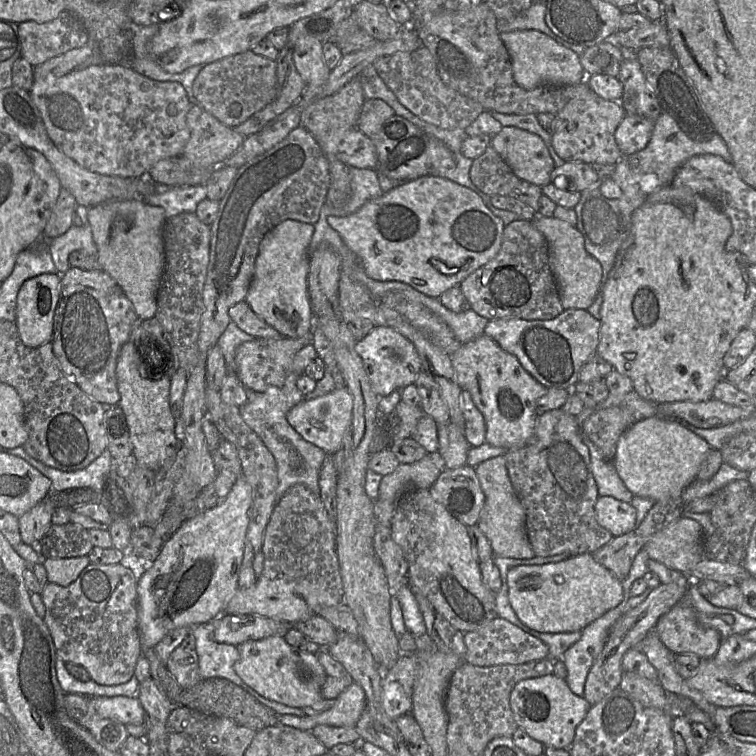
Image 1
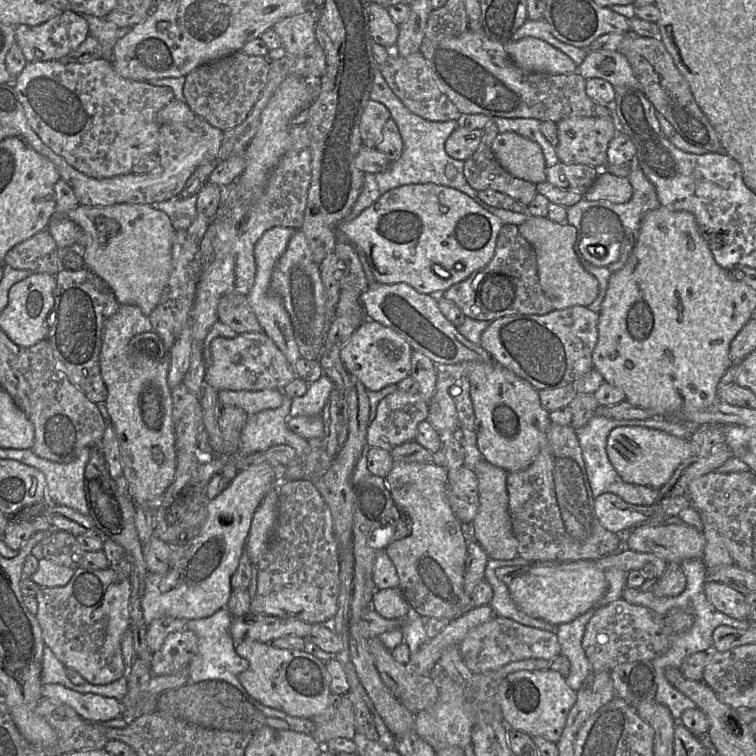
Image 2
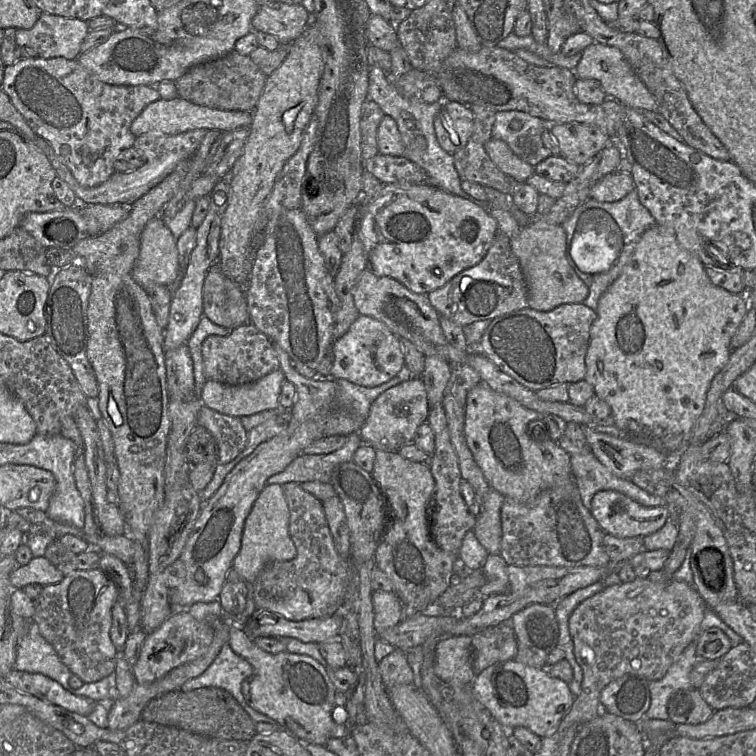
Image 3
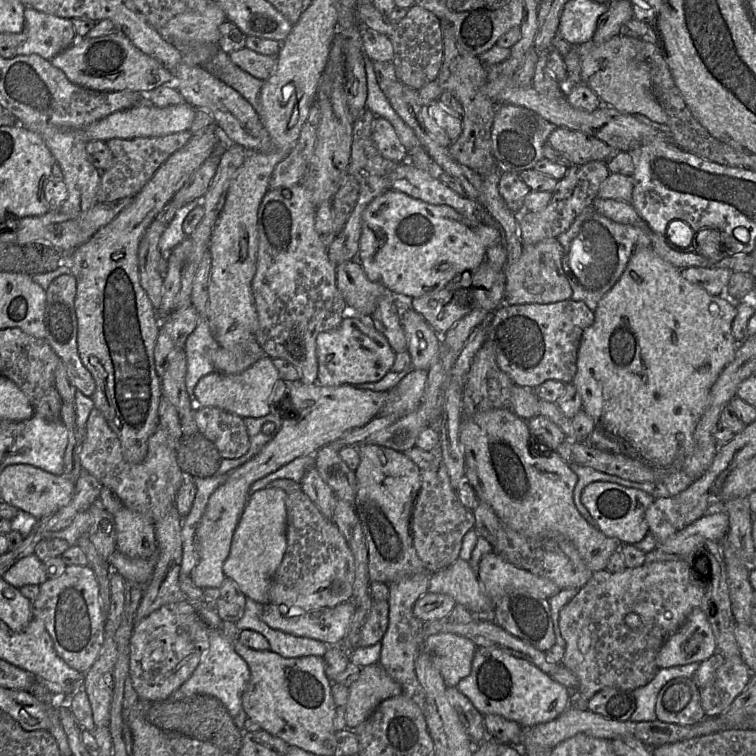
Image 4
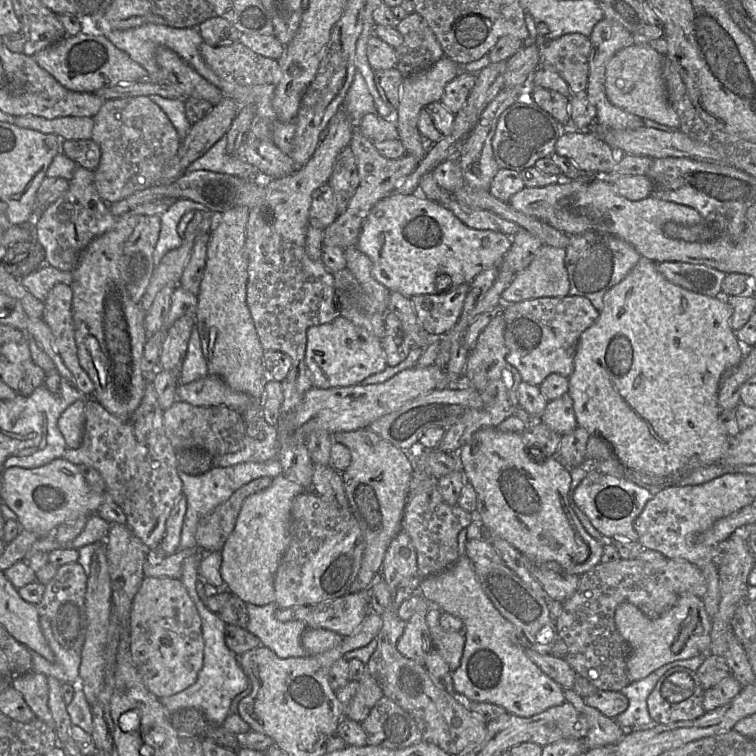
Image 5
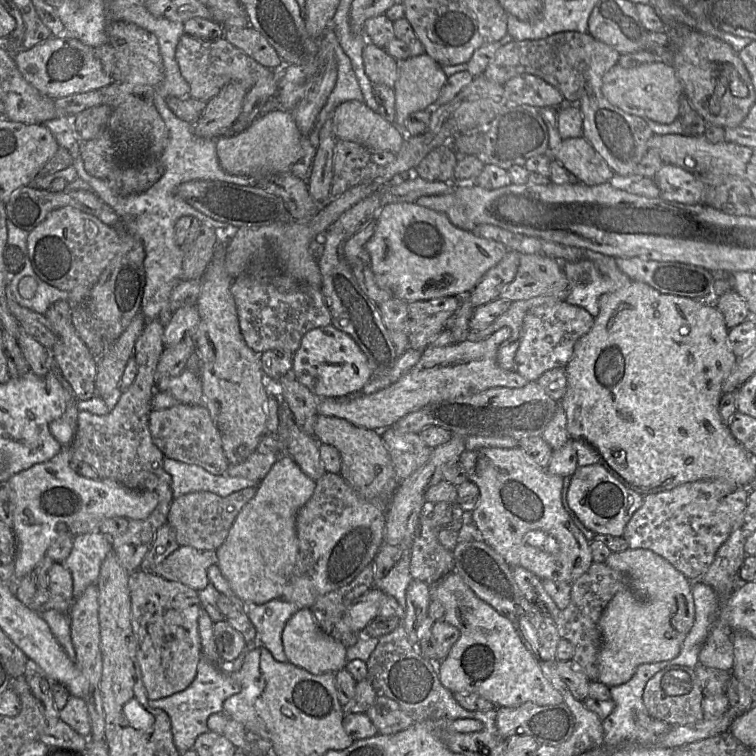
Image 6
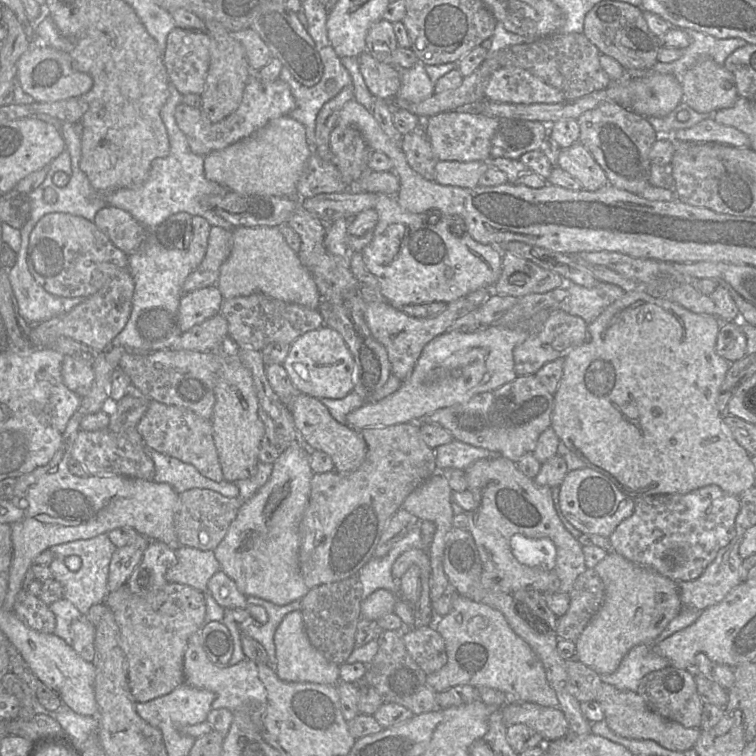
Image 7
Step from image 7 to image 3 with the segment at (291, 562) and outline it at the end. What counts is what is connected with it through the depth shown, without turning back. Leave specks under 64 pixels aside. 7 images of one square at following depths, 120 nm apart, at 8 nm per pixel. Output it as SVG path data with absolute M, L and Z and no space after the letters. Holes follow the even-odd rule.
M266 485L245 520L241 547L233 560L232 569L247 583L254 583L267 563L288 561L295 556L296 548L289 534L289 508L282 485Z

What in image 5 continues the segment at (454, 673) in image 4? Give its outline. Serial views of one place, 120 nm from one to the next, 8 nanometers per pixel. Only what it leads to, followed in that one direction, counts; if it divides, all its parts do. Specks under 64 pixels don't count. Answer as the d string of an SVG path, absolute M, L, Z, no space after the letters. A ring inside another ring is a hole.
M430 606L426 614L426 623L433 646L438 650L449 666L455 671L461 662L465 645L463 632L445 631L440 625L442 611L437 606Z

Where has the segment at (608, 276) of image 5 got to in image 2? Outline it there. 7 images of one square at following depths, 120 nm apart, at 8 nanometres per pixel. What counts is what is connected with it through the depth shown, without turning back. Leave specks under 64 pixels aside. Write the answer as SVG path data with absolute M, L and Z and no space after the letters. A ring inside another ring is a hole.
M635 157L629 165L630 173L627 178L632 186L632 196L628 202L616 204L606 200L588 201L582 198L567 209L566 223L574 226L577 230L576 253L580 259L580 263L588 273L597 278L599 283L597 298L587 306L589 310L597 314L600 312L600 306L604 300L610 276L624 266L636 244L642 217L648 211L654 210L660 206L654 185L646 178ZM588 246L595 247L592 250L595 252L593 256L587 251L586 247Z

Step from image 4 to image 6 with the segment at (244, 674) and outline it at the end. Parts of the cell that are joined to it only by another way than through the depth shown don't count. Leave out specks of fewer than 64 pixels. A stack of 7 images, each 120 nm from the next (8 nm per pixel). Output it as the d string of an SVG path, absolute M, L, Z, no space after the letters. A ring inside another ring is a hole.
M201 655L197 674L185 690L169 697L150 700L149 706L164 710L171 720L171 731L174 744L182 755L193 749L198 736L209 731L207 720L212 714L223 712L224 701L240 691L240 686L222 669L205 656Z

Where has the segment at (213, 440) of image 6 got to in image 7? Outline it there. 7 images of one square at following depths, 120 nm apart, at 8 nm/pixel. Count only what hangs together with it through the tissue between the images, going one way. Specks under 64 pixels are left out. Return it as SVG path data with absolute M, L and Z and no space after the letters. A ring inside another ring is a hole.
M149 400L146 413L136 425L146 445L157 452L193 465L206 478L215 482L222 481L224 476L212 435L211 420L183 407Z

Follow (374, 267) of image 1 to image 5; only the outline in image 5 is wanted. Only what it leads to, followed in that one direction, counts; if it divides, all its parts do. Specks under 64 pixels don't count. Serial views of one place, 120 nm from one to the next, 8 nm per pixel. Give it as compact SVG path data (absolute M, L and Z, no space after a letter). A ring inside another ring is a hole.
M420 193L390 194L366 217L357 242L372 263L373 278L406 297L440 294L470 284L484 270L499 265L511 247L511 237L473 229L445 206Z

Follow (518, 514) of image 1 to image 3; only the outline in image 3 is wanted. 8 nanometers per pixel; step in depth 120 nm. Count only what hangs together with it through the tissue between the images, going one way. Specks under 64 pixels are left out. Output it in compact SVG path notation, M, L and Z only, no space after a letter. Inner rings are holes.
M490 487L483 497L481 512L473 528L477 539L490 554L500 554L502 536L500 511L504 500L501 493Z

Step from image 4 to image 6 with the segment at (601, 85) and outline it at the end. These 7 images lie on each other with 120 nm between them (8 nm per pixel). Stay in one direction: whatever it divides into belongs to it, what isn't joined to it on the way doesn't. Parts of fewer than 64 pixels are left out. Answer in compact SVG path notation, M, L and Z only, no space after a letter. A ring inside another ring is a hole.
M656 62L624 68L617 63L603 76L602 93L612 105L628 114L660 124L670 124L678 118L683 88L671 65Z

